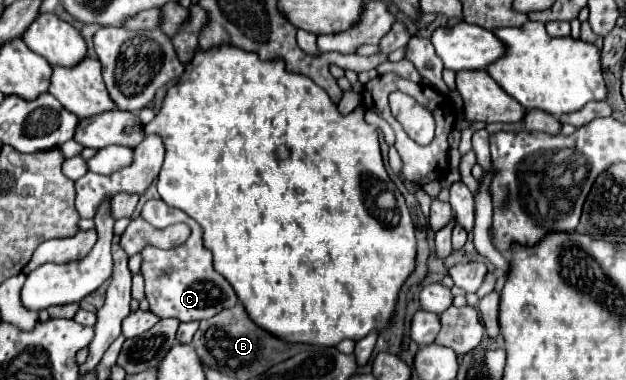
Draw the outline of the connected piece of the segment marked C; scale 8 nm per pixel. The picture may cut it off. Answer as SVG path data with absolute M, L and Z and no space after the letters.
M162 199L146 201L142 209L142 217L154 225L154 227L168 227L174 223L186 223L190 227L190 237L186 243L174 247L174 249L156 249L146 247L142 251L142 273L146 281L146 299L150 303L150 309L158 317L174 317L178 321L202 321L210 319L222 309L230 309L238 303L238 297L230 283L214 271L212 267L212 253L208 249L202 249L202 229L194 223L192 217L186 213L168 207Z

